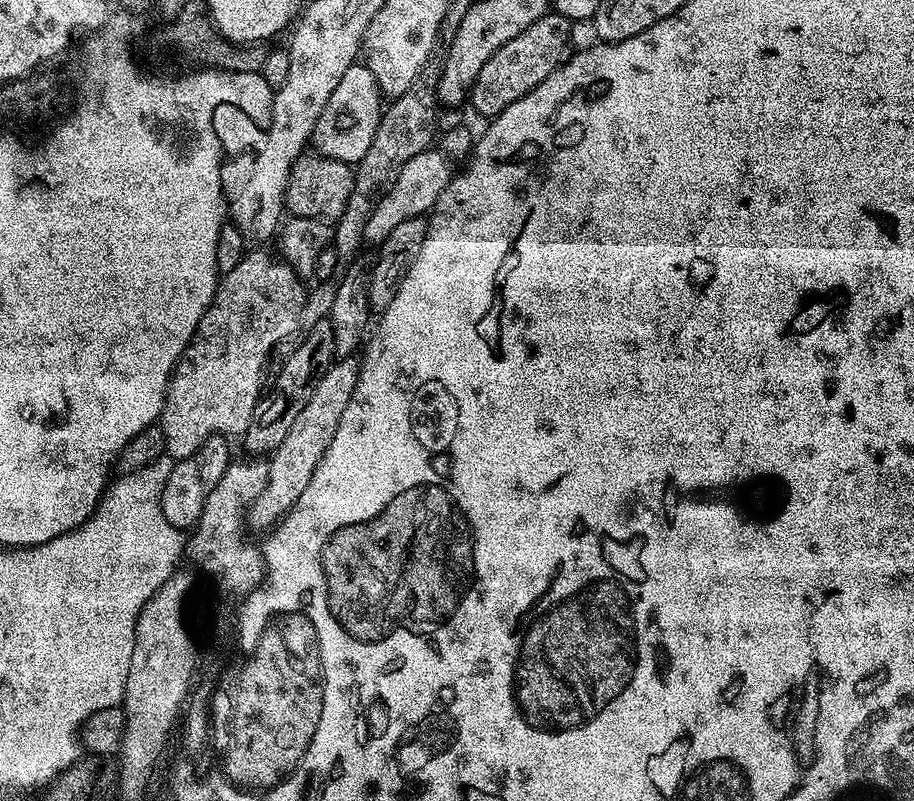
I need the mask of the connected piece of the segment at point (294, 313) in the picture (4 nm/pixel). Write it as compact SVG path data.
M264 250L252 251L242 258L242 262L238 262L238 266L234 266L234 270L219 277L214 298L206 314L202 314L202 322L198 322L198 330L180 355L176 371L168 383L158 427L164 435L165 453L173 461L190 458L190 454L199 450L212 436L243 437L244 431L250 426L254 406L262 395L260 383L264 380L264 363L268 355L287 336L301 331L303 308L308 301L305 281L279 255L260 252Z

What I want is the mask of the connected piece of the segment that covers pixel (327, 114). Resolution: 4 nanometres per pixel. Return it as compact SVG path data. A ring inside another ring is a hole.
M357 62L342 74L342 82L338 82L338 90L330 94L330 102L326 102L326 110L322 110L318 122L314 126L310 144L319 155L341 160L343 164L353 166L370 150L370 142L374 142L374 130L378 130L382 111L382 93L374 74L370 74L367 64Z

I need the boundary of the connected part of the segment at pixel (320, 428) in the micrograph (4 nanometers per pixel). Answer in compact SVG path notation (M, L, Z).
M340 358L326 370L322 382L314 390L310 402L306 402L302 414L290 426L286 438L270 454L268 460L268 481L262 494L248 510L247 521L256 528L269 529L275 525L302 498L302 490L314 478L314 470L318 462L322 462L322 454L326 454L326 446L334 438L338 430L338 422L342 422L342 414L346 414L346 406L350 406L354 386L358 386L360 360L356 358Z

